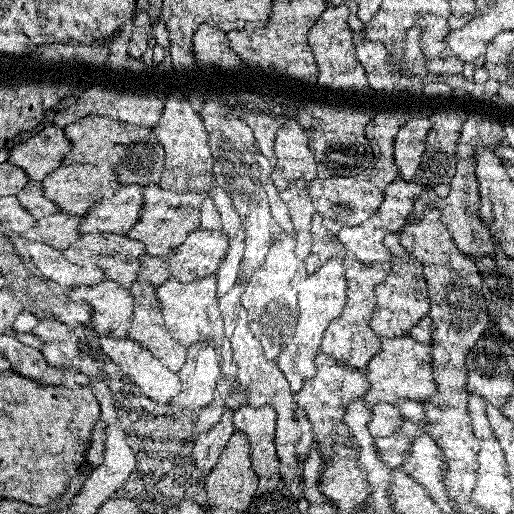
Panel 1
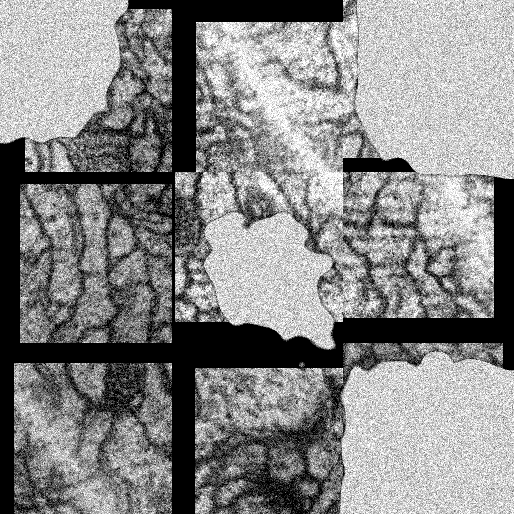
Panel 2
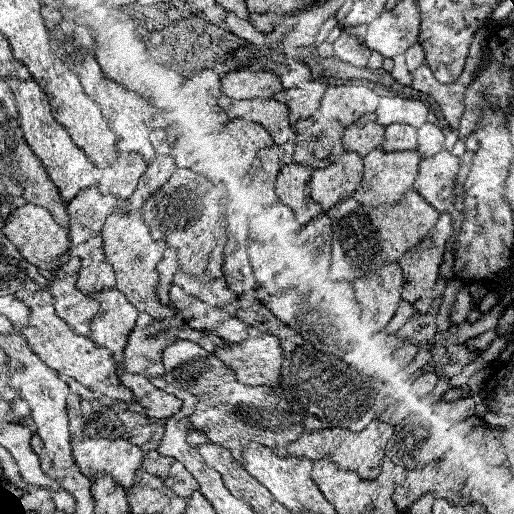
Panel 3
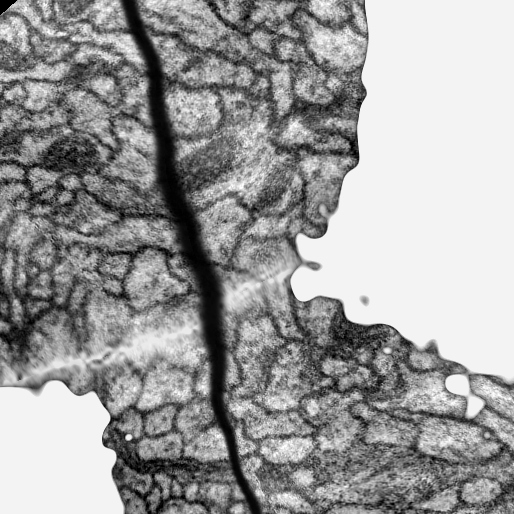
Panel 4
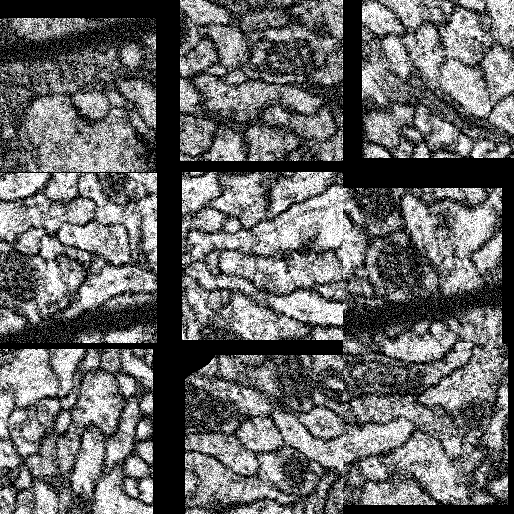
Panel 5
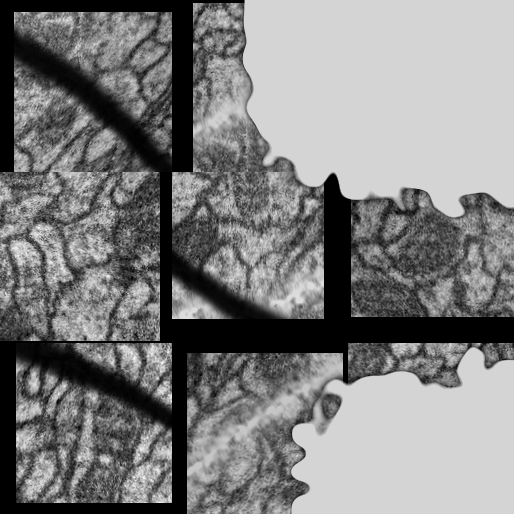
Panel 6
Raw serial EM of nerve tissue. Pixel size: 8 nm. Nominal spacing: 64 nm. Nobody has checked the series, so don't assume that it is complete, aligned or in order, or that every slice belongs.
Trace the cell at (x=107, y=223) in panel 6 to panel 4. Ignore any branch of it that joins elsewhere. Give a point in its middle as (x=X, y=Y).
(x=457, y=440)

